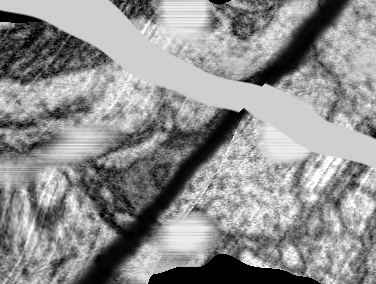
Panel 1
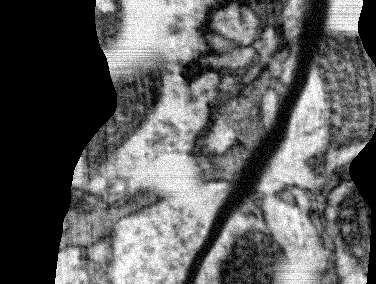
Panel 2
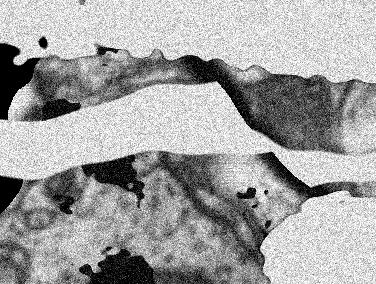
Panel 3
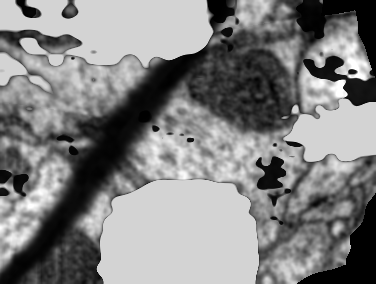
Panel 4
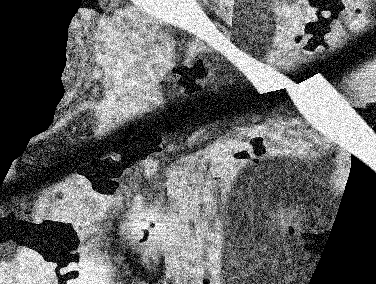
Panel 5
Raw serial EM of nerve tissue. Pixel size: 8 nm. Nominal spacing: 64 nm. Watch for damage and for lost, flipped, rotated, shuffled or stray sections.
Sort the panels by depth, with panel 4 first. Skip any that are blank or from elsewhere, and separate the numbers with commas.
4, 3, 5, 1, 2

